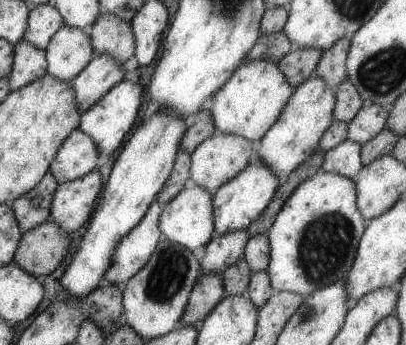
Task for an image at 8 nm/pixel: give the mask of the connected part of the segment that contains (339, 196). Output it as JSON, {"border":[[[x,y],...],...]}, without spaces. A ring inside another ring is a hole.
{"border":[[[321,169],[288,198],[267,233],[271,245],[271,262],[266,272],[279,292],[294,292],[307,298],[315,291],[346,279],[355,264],[359,243],[368,226],[368,221],[357,206],[357,197],[357,183],[352,179]]]}

